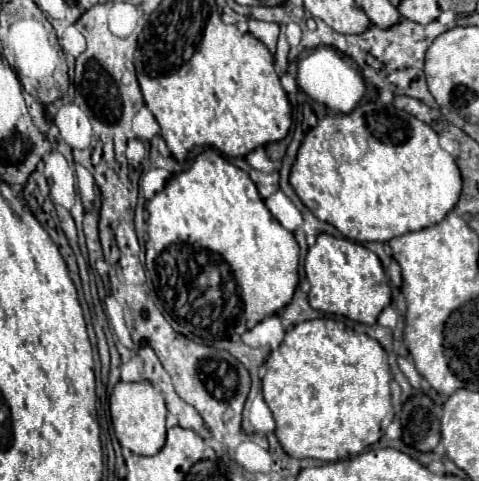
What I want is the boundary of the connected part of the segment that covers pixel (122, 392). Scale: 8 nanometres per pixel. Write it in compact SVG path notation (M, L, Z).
M116 383L114 393L110 397L110 413L112 413L112 425L116 431L116 437L120 441L124 458L132 454L156 455L164 443L166 443L166 403L162 393L150 383Z

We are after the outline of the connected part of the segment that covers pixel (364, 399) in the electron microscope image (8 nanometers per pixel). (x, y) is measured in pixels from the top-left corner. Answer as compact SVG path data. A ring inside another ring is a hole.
M322 317L294 325L280 347L270 353L266 367L268 371L262 379L264 401L274 415L280 445L296 459L310 457L326 463L354 457L366 447L378 443L394 419L390 393L392 371L388 367L386 349L366 333L356 333L344 321Z

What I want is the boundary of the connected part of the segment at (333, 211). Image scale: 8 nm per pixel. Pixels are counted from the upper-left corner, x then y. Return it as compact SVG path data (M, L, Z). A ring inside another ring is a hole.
M358 105L348 115L326 115L306 135L294 161L290 183L320 221L334 225L344 237L358 243L386 243L404 233L440 223L456 207L462 193L460 169L454 157L440 147L438 135L430 125L402 109L382 107L372 111L372 105Z

